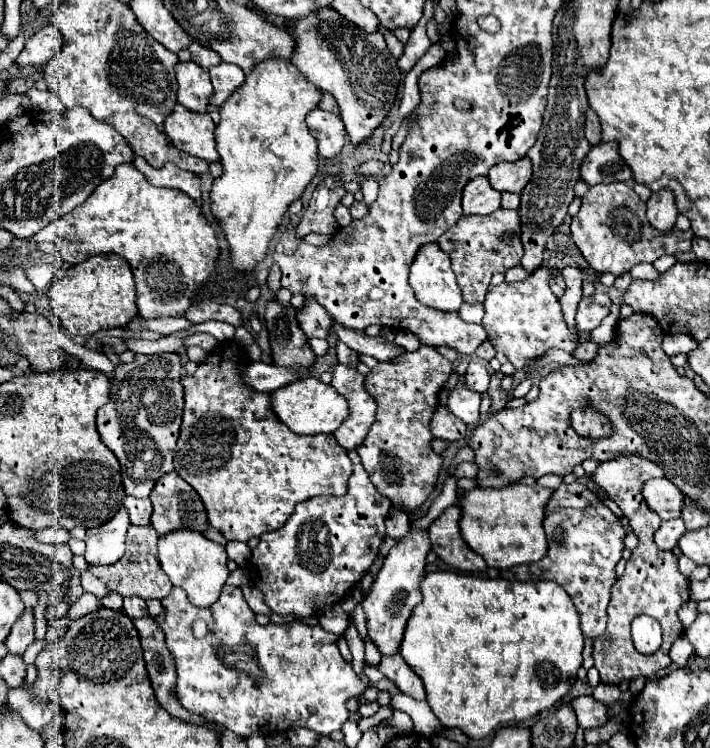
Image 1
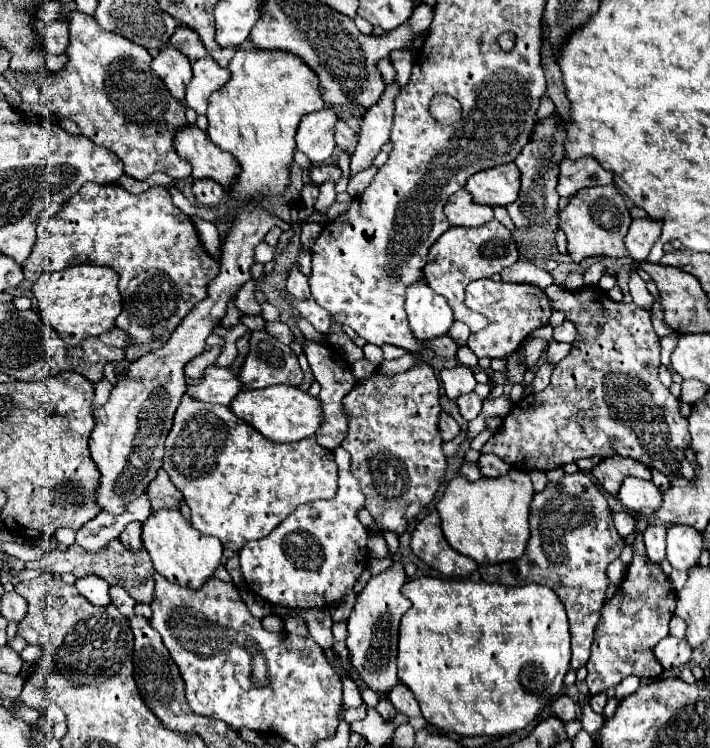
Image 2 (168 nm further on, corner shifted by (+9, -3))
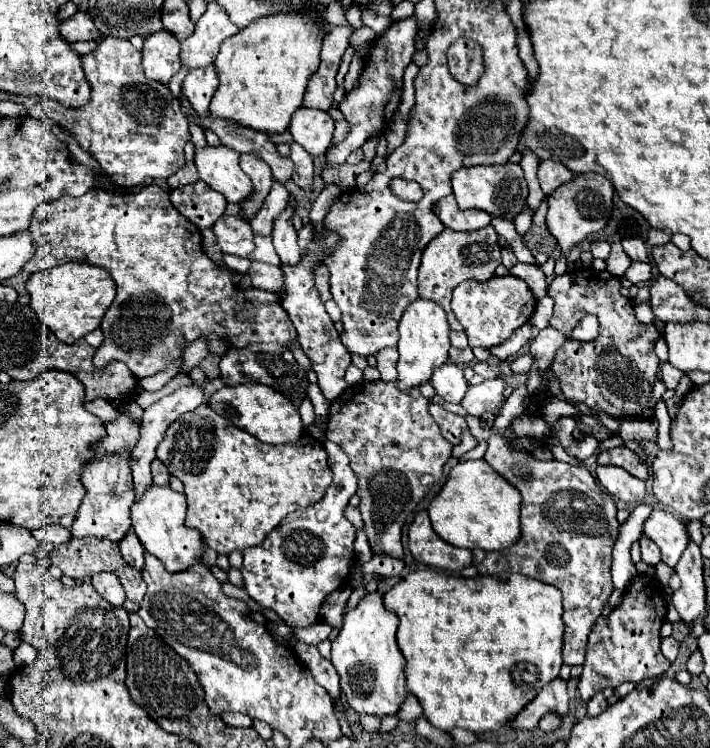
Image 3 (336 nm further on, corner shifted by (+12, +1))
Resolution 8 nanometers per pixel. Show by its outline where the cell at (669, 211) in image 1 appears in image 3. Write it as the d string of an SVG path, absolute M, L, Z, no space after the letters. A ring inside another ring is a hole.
M626 237L622 239L622 247L628 253L628 257L632 261L648 261L648 253L646 253L646 245L640 237Z

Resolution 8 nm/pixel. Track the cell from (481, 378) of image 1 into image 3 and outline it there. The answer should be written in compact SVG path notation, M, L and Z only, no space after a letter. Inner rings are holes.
M444 363L442 367L438 367L430 379L430 385L436 389L436 395L440 395L448 403L460 403L468 389L462 369L454 363Z

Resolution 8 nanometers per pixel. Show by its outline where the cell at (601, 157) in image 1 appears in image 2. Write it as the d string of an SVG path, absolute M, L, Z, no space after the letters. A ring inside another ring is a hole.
M593 157L583 159L565 159L559 171L557 191L561 197L573 197L583 187L609 185L613 183L613 175L605 171Z

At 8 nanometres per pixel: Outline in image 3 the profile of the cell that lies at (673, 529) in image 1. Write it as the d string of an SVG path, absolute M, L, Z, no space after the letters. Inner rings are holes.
M646 535L640 539L640 553L642 561L648 565L658 565L660 563L660 549L654 541L650 541Z

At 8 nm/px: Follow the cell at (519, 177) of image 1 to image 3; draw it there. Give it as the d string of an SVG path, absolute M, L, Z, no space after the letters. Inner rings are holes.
M516 163L506 165L478 165L478 167L464 167L452 173L452 193L460 209L480 209L490 213L492 217L502 217L514 221L526 207L528 185L522 173L522 167Z

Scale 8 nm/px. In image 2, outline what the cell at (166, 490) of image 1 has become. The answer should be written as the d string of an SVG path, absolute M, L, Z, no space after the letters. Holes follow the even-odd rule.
M161 469L157 477L147 487L147 495L151 497L151 513L159 509L179 509L183 495L177 491L177 487L171 483L169 475Z

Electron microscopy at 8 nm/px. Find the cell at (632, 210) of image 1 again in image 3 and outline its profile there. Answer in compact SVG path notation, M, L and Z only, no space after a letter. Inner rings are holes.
M580 173L580 175L572 177L568 183L560 185L550 195L546 195L546 201L548 201L546 229L562 247L562 254L558 257L554 268L556 275L566 273L568 261L565 255L574 245L578 245L590 233L602 231L606 227L608 215L612 211L612 195L614 195L612 183L598 173Z

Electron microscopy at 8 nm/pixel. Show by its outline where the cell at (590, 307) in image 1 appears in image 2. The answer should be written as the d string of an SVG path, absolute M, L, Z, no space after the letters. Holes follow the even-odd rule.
M565 321L563 325L555 327L555 341L565 341L565 343L573 343L577 337L577 329L575 325L571 325L571 321Z

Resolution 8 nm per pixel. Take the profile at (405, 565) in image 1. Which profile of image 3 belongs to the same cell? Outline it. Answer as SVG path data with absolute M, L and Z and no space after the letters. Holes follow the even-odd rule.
M366 593L356 609L344 615L344 625L332 641L332 665L340 675L340 687L346 703L358 715L398 715L400 705L408 695L406 687L406 659L396 643L398 617L384 609L382 595Z

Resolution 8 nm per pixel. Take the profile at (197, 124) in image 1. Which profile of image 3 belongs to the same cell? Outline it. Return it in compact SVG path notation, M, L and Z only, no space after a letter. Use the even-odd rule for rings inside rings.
M226 145L196 149L200 179L222 193L228 203L240 203L252 195L252 181L240 169L238 157L240 153L228 149Z

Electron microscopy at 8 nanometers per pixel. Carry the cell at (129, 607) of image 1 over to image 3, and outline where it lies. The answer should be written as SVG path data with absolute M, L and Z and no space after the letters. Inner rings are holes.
M98 573L92 576L91 584L110 603L116 607L122 607L122 603L126 601L124 589L118 581L118 577L114 573Z

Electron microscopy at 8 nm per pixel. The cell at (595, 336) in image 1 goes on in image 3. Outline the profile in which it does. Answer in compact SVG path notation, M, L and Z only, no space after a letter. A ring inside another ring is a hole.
M524 353L524 355L518 355L514 361L512 361L512 369L516 373L526 373L532 365L532 355L530 353Z

